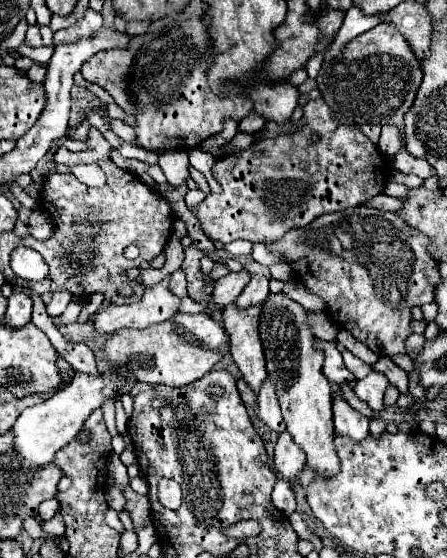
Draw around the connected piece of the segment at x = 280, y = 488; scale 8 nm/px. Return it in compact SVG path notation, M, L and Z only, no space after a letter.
M277 482L273 490L273 504L277 510L281 510L285 516L291 516L295 512L295 496L289 482Z

